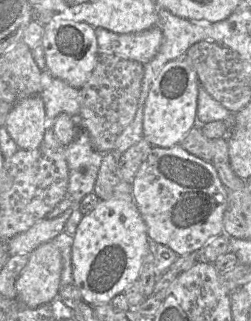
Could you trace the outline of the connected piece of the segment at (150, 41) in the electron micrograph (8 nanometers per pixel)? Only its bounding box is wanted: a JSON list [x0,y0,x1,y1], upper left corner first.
[95,24,163,65]

